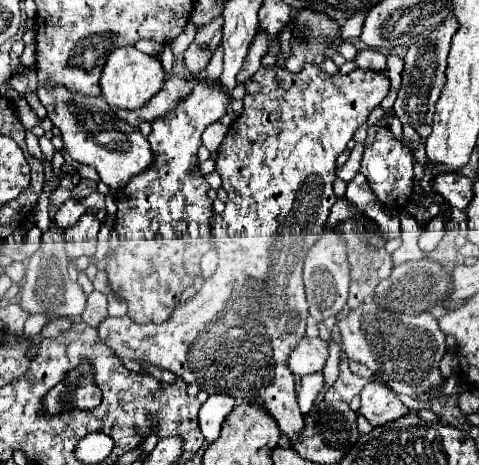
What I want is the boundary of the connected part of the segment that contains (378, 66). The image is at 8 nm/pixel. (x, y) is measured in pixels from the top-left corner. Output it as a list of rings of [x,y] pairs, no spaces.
[[[366,48],[362,52],[356,54],[356,60],[354,60],[360,68],[364,70],[372,70],[372,72],[384,72],[388,66],[386,66],[386,56],[378,50],[372,50],[372,48]]]

